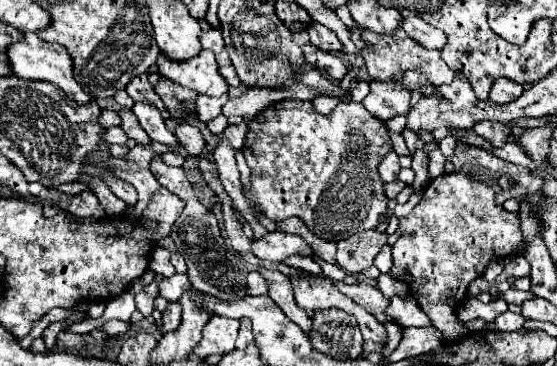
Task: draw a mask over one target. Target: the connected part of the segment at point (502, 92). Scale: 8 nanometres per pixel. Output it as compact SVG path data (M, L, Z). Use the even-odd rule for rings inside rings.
M499 77L489 91L489 99L495 103L509 103L509 101L515 101L521 93L523 93L523 85L507 77Z

